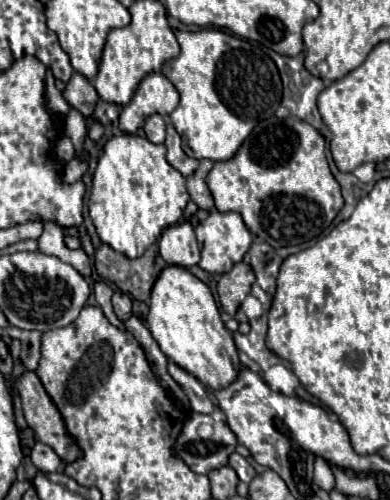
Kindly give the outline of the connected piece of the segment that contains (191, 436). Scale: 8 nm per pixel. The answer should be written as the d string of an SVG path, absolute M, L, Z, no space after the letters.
M193 412L189 420L185 422L185 430L175 442L175 452L185 460L185 464L197 472L197 474L209 474L211 470L223 468L229 462L229 456L237 450L239 442L237 436L231 432L231 428L225 422L213 420L209 414L197 414Z

